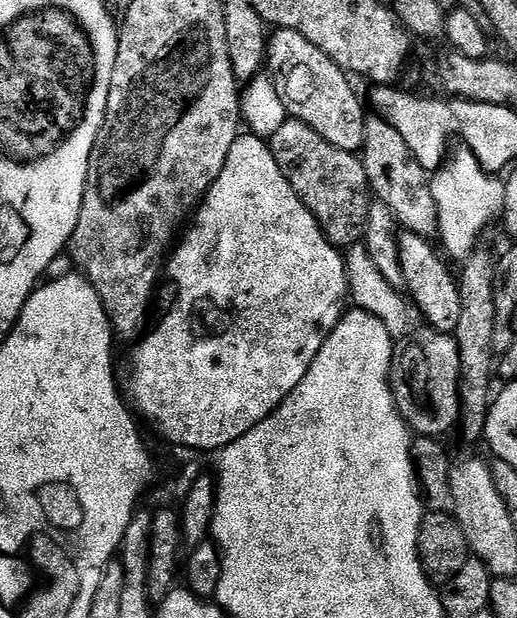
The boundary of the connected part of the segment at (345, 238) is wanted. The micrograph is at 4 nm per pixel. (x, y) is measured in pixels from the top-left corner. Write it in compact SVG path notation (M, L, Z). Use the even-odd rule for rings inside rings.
M288 119L269 139L268 144L280 171L284 171L284 179L296 191L296 195L312 211L312 215L322 228L322 233L331 243L339 247L354 245L366 236L366 224L368 223L368 211L372 204L372 190L368 183L368 175L364 171L364 163L358 153L340 151L340 147L332 147L324 135L316 135L312 127L303 121Z

